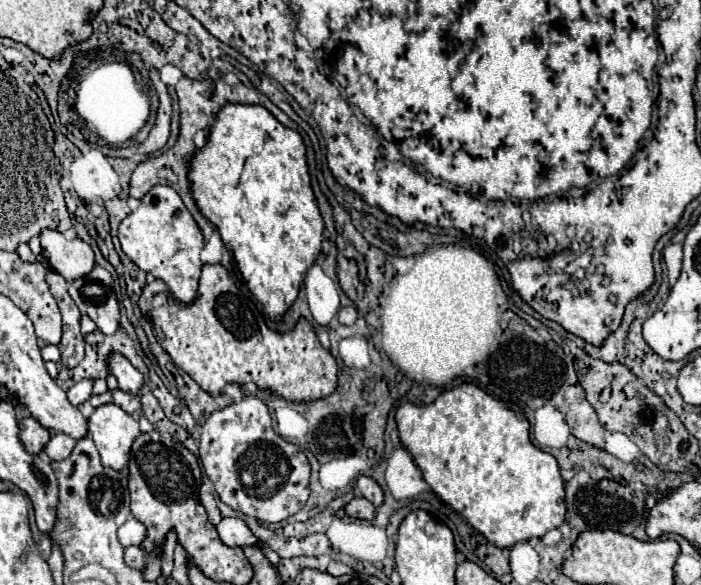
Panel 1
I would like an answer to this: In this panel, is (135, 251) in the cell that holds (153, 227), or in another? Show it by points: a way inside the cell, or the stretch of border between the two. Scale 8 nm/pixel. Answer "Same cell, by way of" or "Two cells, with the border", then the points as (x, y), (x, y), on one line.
Same cell, by way of (133, 250)

